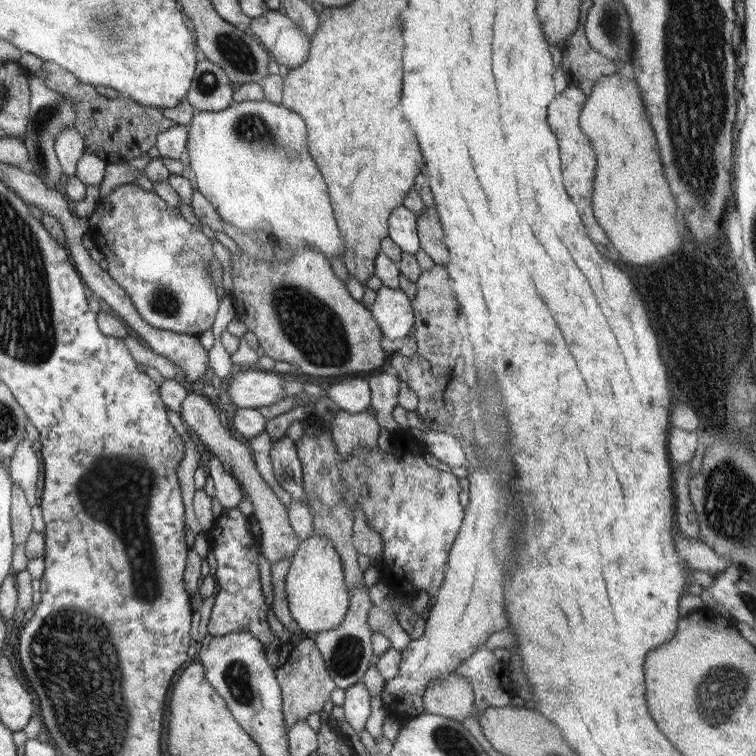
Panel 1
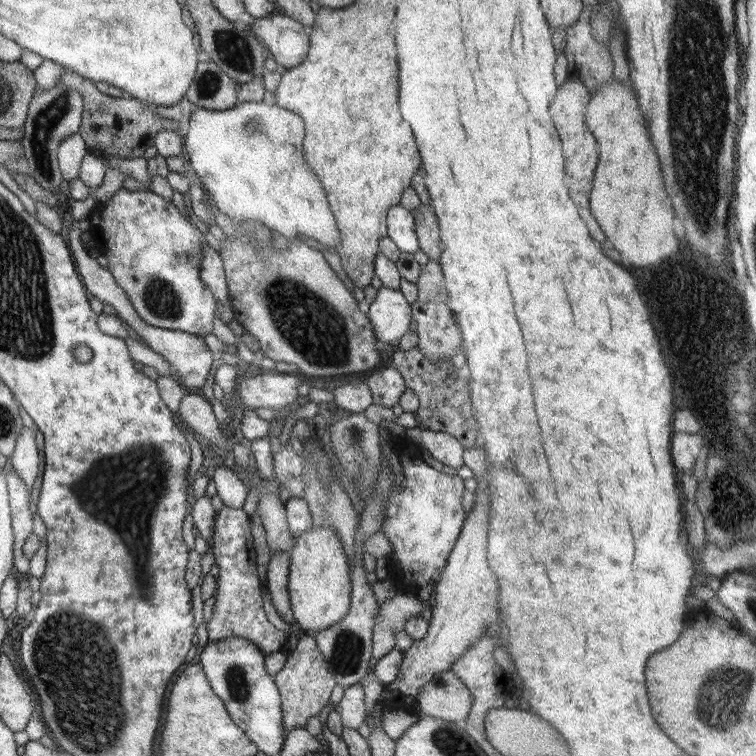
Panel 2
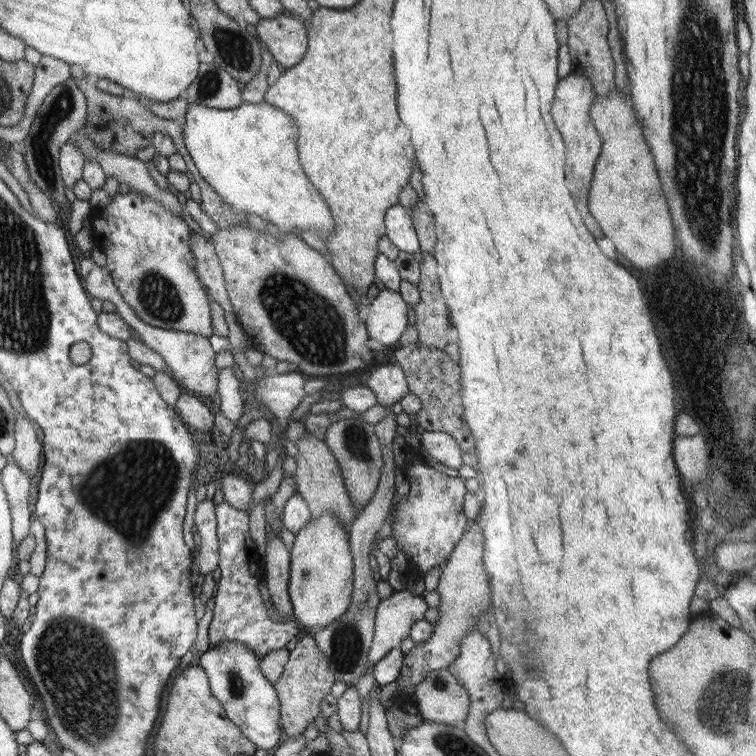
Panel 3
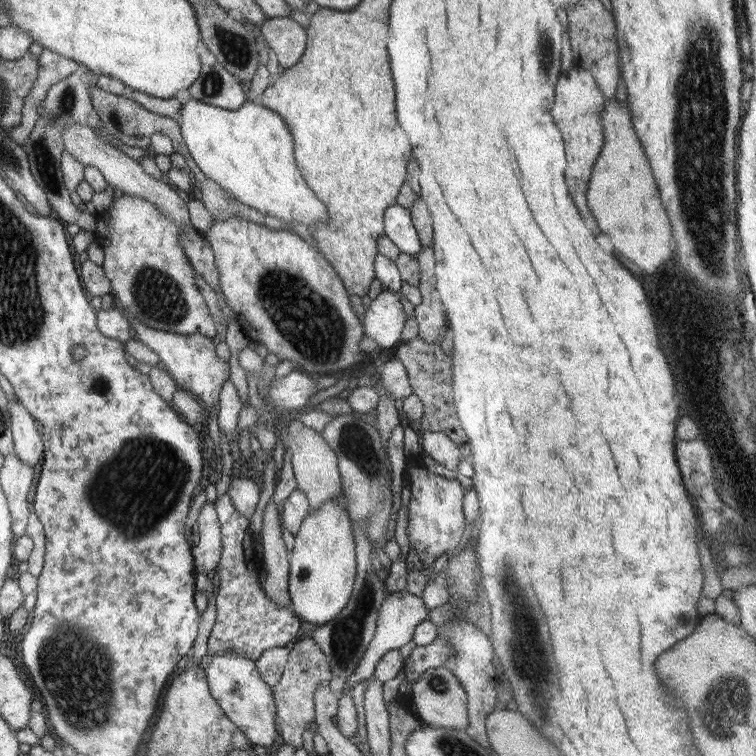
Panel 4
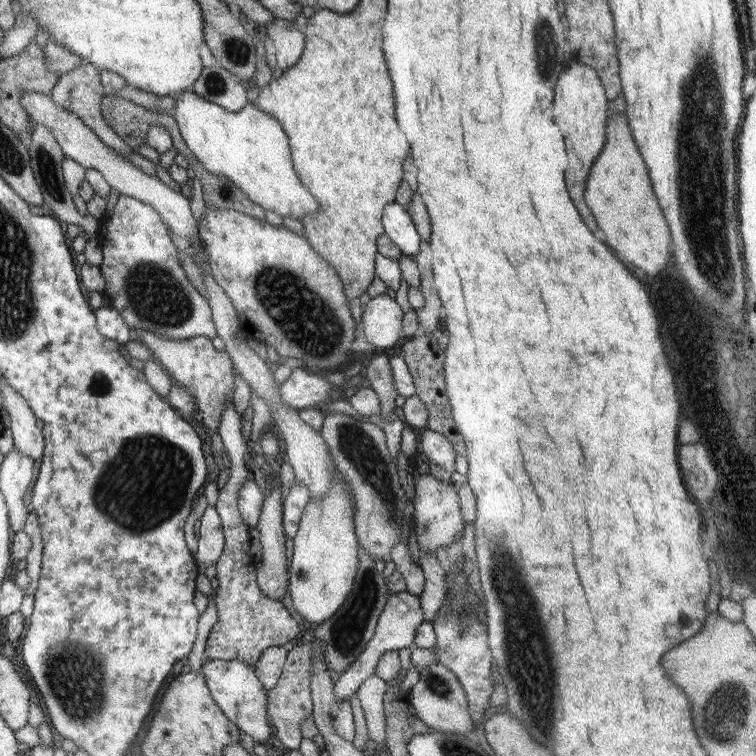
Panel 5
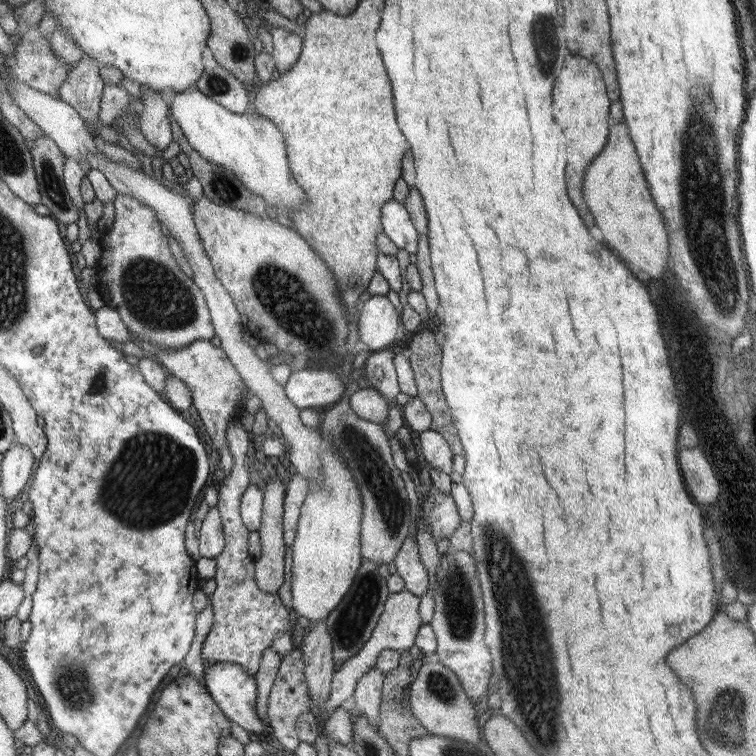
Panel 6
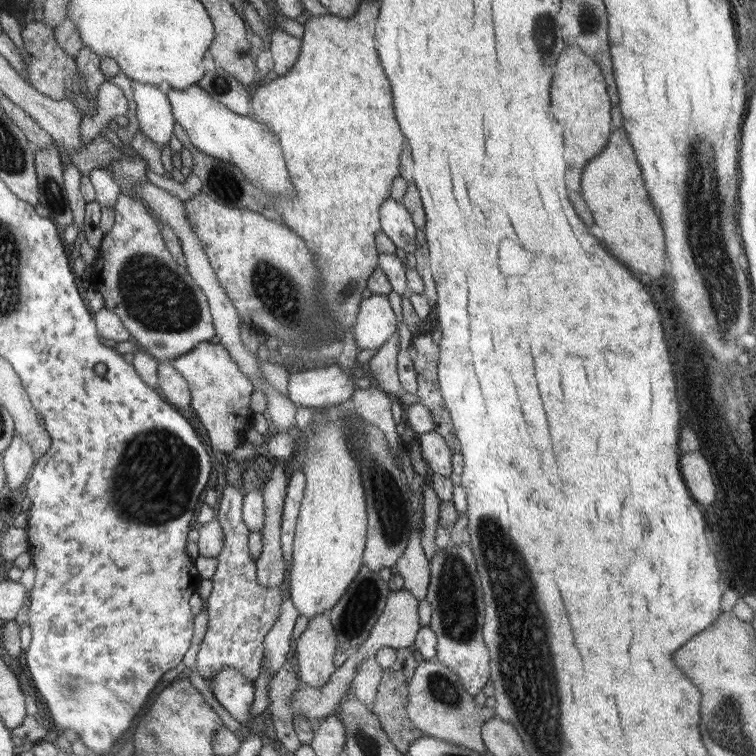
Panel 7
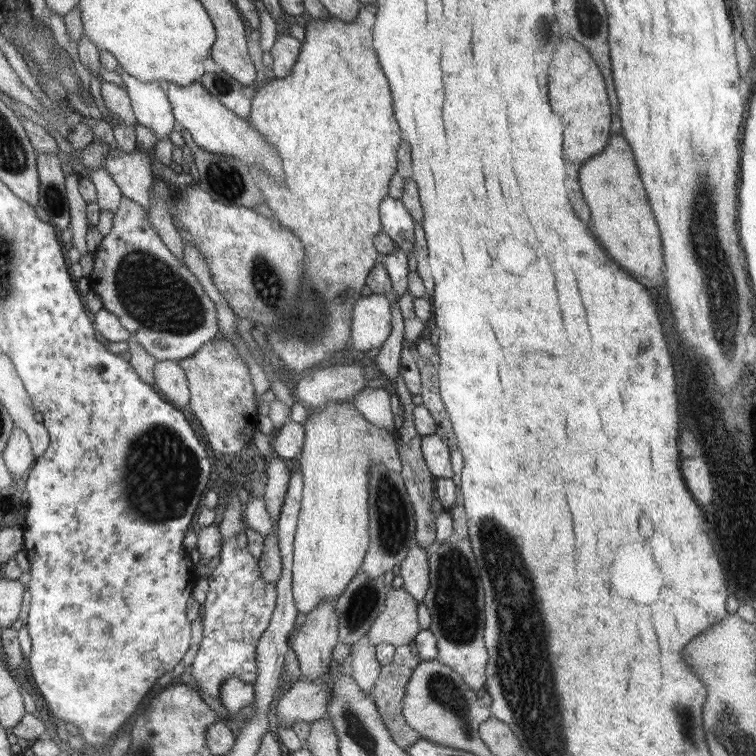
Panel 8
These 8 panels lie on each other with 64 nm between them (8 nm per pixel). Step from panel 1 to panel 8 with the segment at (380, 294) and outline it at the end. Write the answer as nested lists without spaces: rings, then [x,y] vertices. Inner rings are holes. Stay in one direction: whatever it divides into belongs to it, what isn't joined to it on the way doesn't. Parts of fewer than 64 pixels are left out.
[[[371,293],[356,299],[351,317],[351,344],[355,350],[366,352],[379,348],[392,329],[388,297]]]

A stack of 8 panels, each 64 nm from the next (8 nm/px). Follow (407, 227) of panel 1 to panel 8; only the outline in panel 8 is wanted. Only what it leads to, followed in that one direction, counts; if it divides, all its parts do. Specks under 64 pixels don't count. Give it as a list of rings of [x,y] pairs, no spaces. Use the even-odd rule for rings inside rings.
[[[383,197],[378,206],[380,228],[406,254],[414,245],[414,222],[400,199]]]

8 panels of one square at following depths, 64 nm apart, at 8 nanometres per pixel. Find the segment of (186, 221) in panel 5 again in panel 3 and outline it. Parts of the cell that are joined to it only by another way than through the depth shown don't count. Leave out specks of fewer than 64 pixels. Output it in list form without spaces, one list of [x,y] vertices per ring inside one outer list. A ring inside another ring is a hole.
[[[78,130],[70,136],[83,153],[85,161],[99,163],[104,175],[117,179],[121,184],[127,184],[131,190],[148,194],[155,202],[159,202],[165,210],[177,213],[186,221],[182,200],[173,197],[169,190],[159,190],[148,173],[146,164],[135,157],[127,157],[111,150],[101,150],[95,146],[85,135],[84,130]]]

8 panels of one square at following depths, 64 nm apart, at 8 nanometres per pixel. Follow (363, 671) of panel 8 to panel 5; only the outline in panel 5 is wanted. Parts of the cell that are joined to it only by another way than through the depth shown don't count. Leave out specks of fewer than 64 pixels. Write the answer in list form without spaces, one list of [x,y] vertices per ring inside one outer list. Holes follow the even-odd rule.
[[[373,674],[366,678],[356,694],[366,720],[368,738],[378,746],[386,748],[385,715],[382,696],[385,692],[385,681]]]

